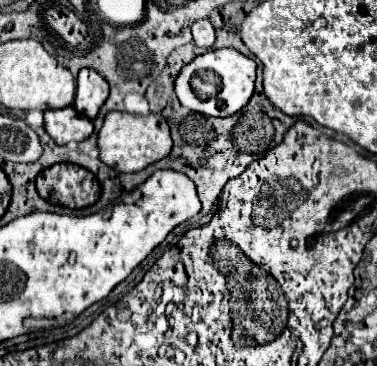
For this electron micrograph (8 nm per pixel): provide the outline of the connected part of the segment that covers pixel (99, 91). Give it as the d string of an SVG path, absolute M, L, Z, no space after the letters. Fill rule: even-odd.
M84 68L80 70L78 78L76 78L76 100L74 100L74 108L84 114L86 118L94 120L104 104L104 100L108 98L108 82L104 80L104 76L100 76L96 70L92 68Z

